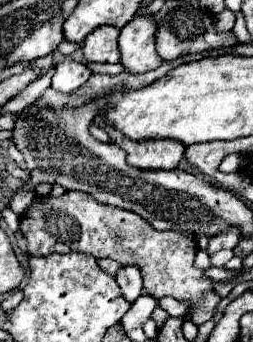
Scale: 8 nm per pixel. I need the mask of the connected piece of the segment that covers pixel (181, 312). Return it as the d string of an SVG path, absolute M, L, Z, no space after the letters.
M162 297L160 307L170 315L170 317L184 317L188 313L188 301L178 301L174 297Z

